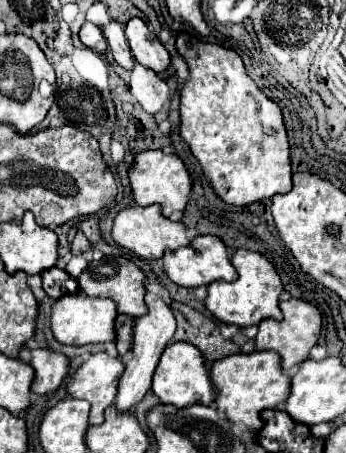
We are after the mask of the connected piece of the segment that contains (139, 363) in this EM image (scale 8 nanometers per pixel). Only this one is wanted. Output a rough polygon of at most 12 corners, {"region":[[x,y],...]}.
{"region":[[145,294],[133,324],[133,358],[119,378],[115,410],[129,412],[151,388],[175,332],[171,308]]}

